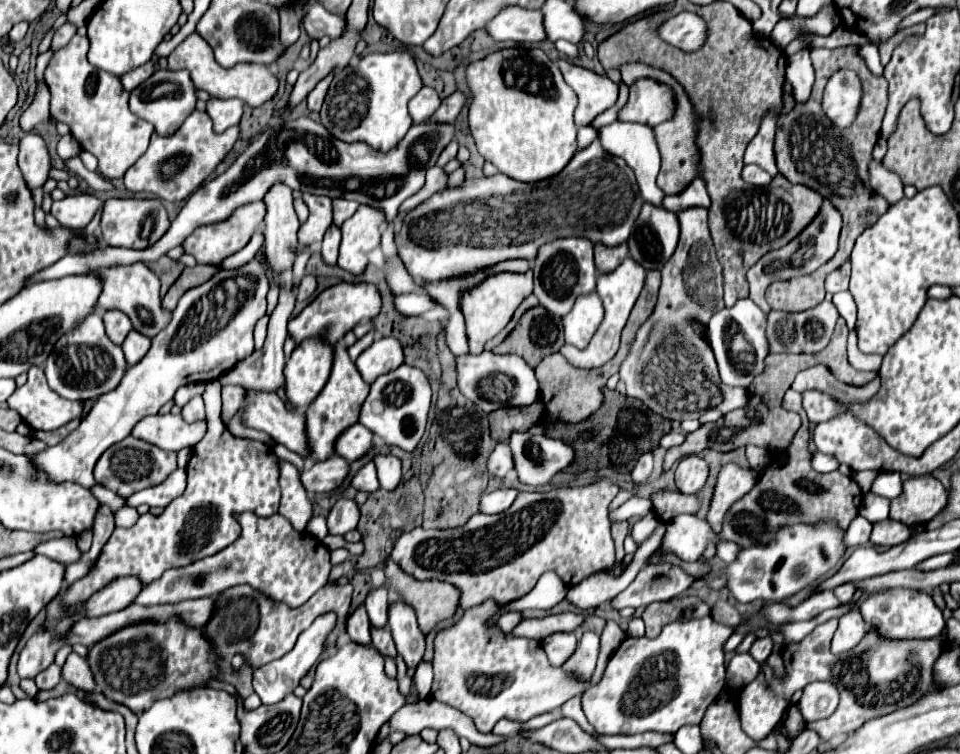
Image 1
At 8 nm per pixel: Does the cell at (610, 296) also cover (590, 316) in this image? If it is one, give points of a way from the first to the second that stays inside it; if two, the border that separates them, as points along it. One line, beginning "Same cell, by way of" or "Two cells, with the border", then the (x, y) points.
Two cells, with the border (566, 343), (583, 349), (588, 346), (592, 335), (599, 328), (604, 318), (604, 308), (601, 298), (599, 298), (596, 291)

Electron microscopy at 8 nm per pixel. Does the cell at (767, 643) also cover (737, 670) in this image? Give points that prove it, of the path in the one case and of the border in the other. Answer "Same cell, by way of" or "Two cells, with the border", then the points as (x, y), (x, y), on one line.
Two cells, with the border (749, 652), (751, 653), (751, 656), (753, 656), (753, 658), (757, 662), (759, 662), (759, 664), (761, 664)

